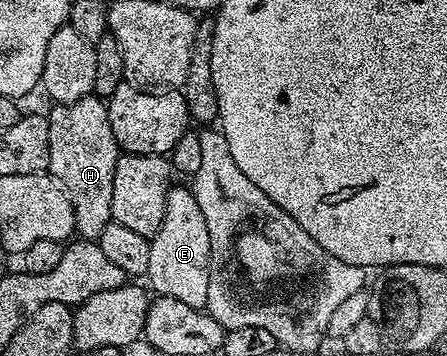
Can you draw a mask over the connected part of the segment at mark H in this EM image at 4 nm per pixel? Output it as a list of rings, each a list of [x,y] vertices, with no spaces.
[[[94,94],[70,103],[57,103],[47,113],[50,128],[48,172],[63,187],[74,208],[76,234],[96,240],[112,219],[114,170],[120,149],[110,127],[107,103]]]

